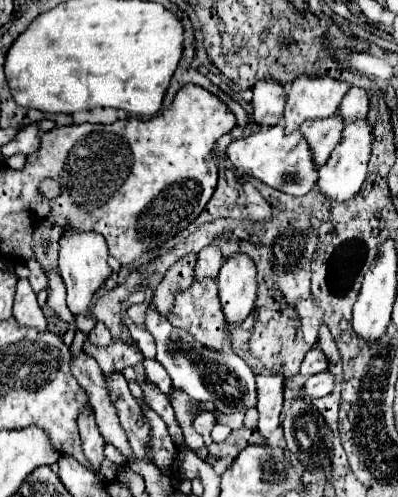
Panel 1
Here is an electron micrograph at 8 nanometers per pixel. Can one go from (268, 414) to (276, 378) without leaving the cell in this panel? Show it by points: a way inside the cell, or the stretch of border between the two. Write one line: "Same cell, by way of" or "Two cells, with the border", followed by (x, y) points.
Same cell, by way of (272, 396)

